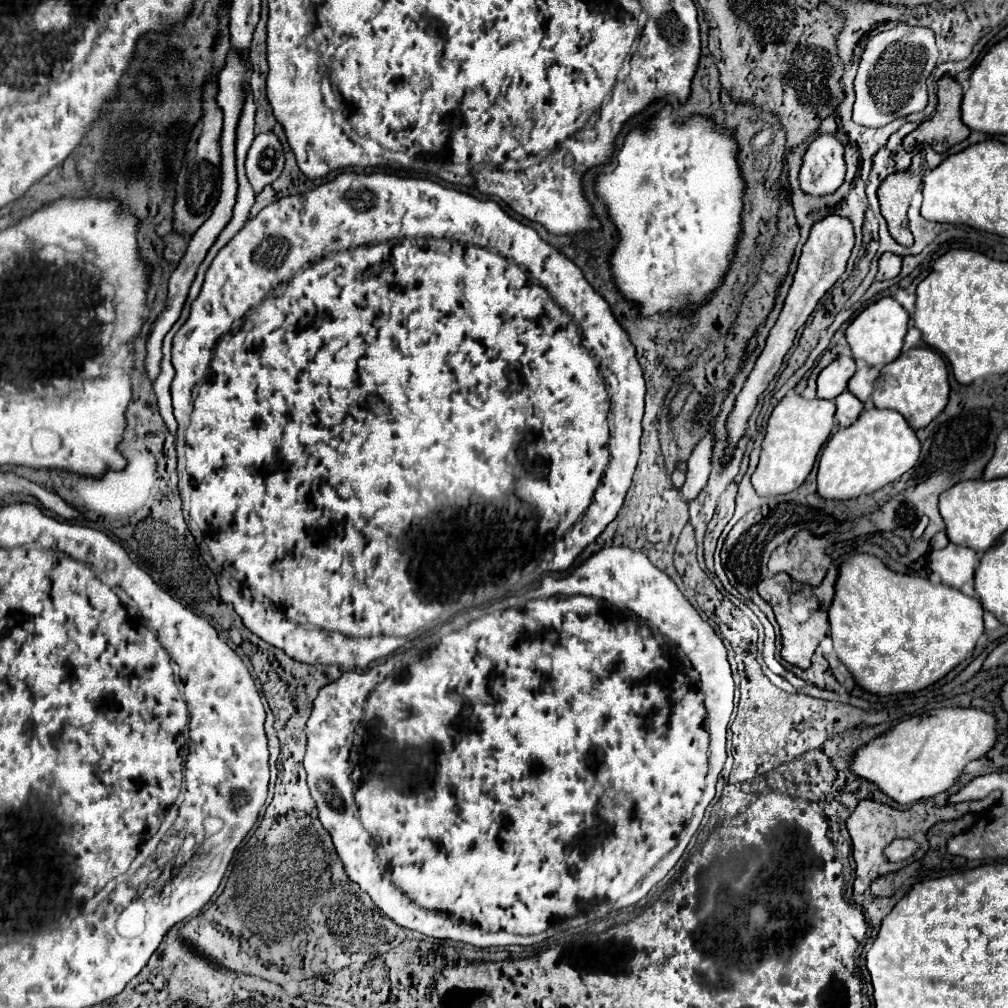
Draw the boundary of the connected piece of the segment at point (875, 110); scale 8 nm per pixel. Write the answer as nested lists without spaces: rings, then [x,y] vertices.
[[[898,24],[896,28],[870,38],[854,80],[854,122],[866,128],[880,128],[896,118],[922,112],[928,104],[926,80],[936,66],[936,58],[938,48],[934,32],[922,26]]]

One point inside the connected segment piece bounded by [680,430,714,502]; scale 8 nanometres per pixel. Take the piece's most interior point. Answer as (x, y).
(699, 464)

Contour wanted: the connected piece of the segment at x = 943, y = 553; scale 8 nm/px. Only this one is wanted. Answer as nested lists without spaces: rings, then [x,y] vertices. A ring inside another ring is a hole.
[[[948,544],[942,550],[930,552],[930,570],[938,572],[942,584],[950,588],[960,588],[974,578],[978,566],[978,554],[972,548]]]

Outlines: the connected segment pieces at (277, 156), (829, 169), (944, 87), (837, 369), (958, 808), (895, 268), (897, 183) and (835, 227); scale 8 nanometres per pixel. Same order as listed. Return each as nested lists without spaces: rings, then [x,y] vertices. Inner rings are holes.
[[[256,134],[254,144],[246,156],[246,176],[256,194],[262,192],[264,186],[272,184],[284,166],[282,144],[274,134]]]
[[[832,134],[818,136],[804,154],[800,170],[802,190],[814,196],[832,194],[844,182],[844,174],[844,146]]]
[[[942,76],[938,82],[938,108],[936,114],[922,122],[914,132],[904,138],[906,152],[912,152],[916,144],[930,144],[934,152],[944,154],[954,144],[968,138],[970,130],[960,120],[962,88],[952,76]]]
[[[838,358],[834,360],[832,364],[828,364],[816,384],[818,384],[818,398],[826,398],[826,400],[832,400],[836,398],[840,392],[846,390],[848,386],[848,380],[854,376],[856,372],[856,364],[852,358]]]
[[[996,796],[978,800],[978,802],[962,802],[962,804],[946,804],[946,806],[928,806],[924,802],[916,802],[906,810],[898,810],[898,808],[890,808],[888,804],[876,802],[876,800],[862,800],[856,810],[850,814],[850,818],[846,820],[846,828],[848,834],[852,838],[852,854],[854,854],[854,862],[856,862],[856,880],[854,880],[854,894],[862,894],[876,878],[888,874],[888,872],[896,872],[902,866],[910,864],[912,860],[920,860],[924,856],[924,850],[928,848],[926,842],[926,832],[932,824],[942,822],[942,820],[954,820],[960,818],[968,812],[982,812],[984,808],[988,808],[988,804],[992,804],[996,800]],[[896,838],[912,838],[920,844],[918,852],[914,852],[912,858],[908,858],[906,862],[888,862],[884,858],[884,848],[896,840]]]
[[[882,254],[880,256],[880,262],[878,262],[878,274],[876,274],[876,280],[890,280],[890,278],[896,278],[900,274],[900,266],[902,266],[902,258],[896,256],[896,254]]]
[[[906,170],[906,172],[890,174],[878,188],[882,216],[888,222],[888,230],[892,238],[902,246],[910,246],[914,242],[912,232],[908,228],[906,212],[910,208],[912,194],[920,188],[920,184],[922,184],[920,176],[914,176],[910,170]]]
[[[828,214],[826,218],[818,220],[812,224],[810,228],[810,238],[806,240],[804,248],[802,248],[802,256],[798,260],[798,270],[794,274],[794,282],[788,290],[788,296],[784,300],[784,308],[774,324],[774,328],[770,330],[770,336],[766,340],[766,346],[762,350],[762,354],[758,356],[756,360],[756,366],[754,370],[748,374],[746,382],[744,382],[744,388],[742,392],[736,396],[736,402],[734,402],[734,408],[728,416],[728,422],[726,422],[726,430],[728,430],[728,446],[724,448],[724,458],[722,458],[722,464],[728,464],[732,460],[732,454],[736,450],[736,444],[740,442],[740,438],[746,434],[746,428],[748,428],[748,418],[750,414],[754,412],[756,408],[756,402],[758,402],[758,396],[766,390],[768,382],[776,376],[776,372],[780,370],[782,366],[782,360],[784,356],[788,354],[788,350],[792,348],[792,342],[794,342],[794,336],[798,332],[800,326],[804,326],[804,322],[808,320],[808,316],[812,314],[812,310],[816,308],[818,300],[832,288],[832,284],[844,274],[846,270],[846,262],[850,258],[850,252],[854,248],[854,226],[850,224],[850,220],[846,220],[844,216],[838,216],[838,214]]]

